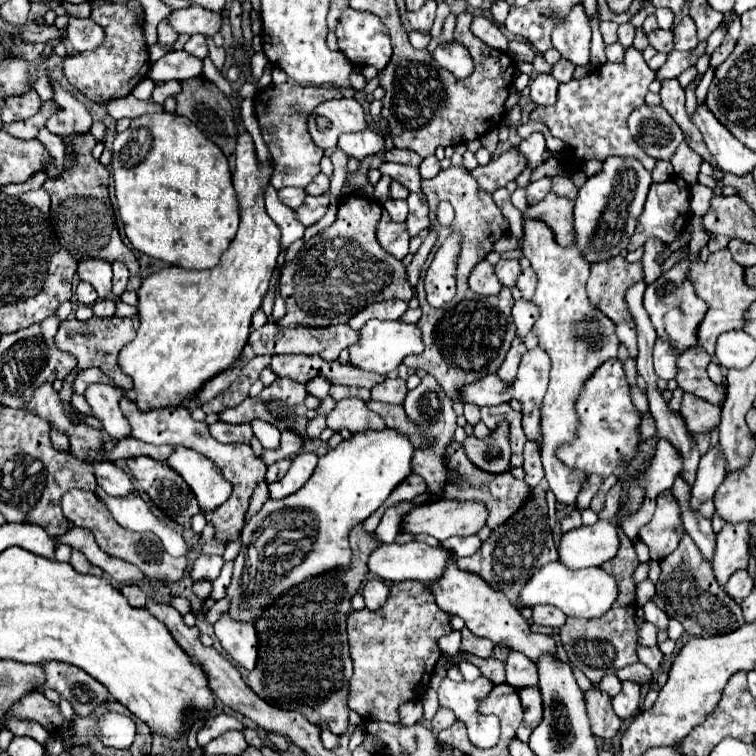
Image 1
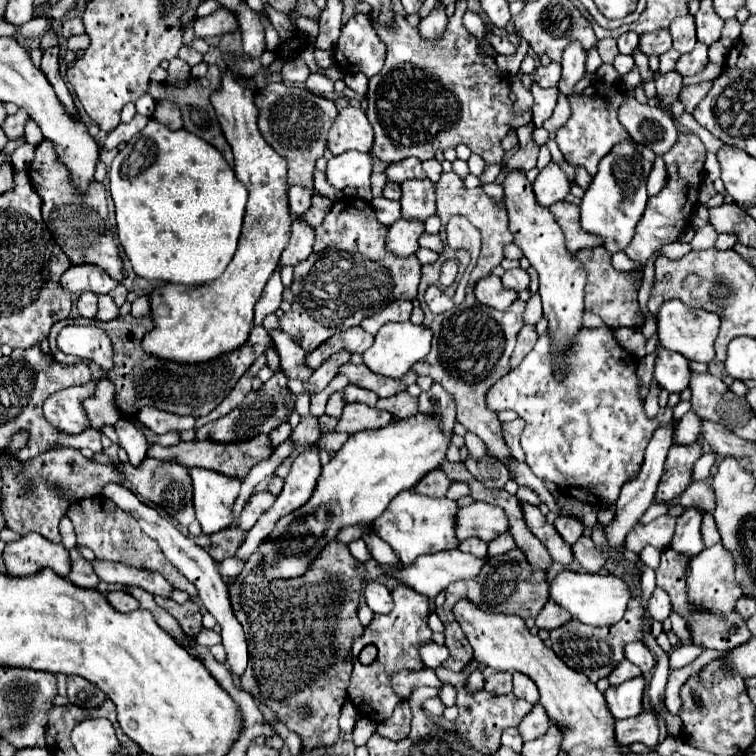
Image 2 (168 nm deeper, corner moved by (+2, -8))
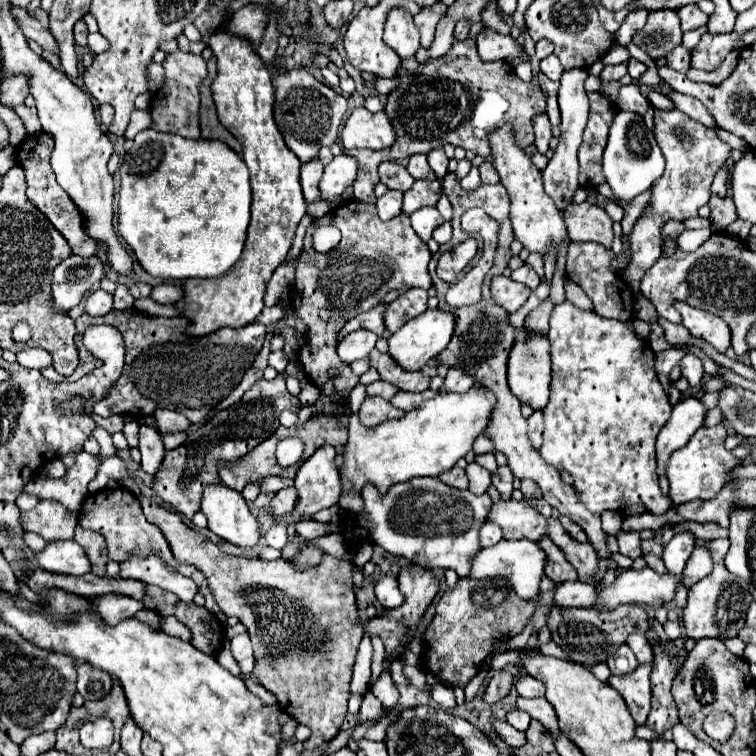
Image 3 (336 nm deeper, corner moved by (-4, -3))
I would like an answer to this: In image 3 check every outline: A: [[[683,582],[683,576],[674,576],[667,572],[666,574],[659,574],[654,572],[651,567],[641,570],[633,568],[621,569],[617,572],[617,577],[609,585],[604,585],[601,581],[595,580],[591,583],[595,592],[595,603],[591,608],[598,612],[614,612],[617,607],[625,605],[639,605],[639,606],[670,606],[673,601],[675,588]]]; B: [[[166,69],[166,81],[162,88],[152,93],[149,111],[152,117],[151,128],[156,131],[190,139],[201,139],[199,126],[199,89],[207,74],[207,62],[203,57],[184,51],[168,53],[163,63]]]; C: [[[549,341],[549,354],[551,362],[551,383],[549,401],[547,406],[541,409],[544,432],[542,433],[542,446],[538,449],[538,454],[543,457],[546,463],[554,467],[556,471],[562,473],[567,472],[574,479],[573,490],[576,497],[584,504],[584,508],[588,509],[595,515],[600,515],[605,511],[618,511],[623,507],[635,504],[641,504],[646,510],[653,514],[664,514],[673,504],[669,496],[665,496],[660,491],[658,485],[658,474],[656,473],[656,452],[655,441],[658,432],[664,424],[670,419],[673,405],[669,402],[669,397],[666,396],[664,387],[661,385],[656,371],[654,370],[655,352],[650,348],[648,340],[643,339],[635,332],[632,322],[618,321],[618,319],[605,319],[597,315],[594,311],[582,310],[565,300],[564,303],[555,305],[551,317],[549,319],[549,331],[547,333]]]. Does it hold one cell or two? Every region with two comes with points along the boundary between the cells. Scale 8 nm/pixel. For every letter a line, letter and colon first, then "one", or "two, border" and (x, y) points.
A: one
B: one
C: one

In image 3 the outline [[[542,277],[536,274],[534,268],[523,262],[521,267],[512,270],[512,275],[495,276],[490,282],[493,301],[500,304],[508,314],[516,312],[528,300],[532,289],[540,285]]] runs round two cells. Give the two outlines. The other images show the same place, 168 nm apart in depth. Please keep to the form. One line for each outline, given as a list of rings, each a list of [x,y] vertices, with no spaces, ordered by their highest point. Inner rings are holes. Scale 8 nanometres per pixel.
[[[523,262],[518,269],[512,270],[512,275],[510,275],[510,277],[514,281],[528,286],[531,290],[536,289],[542,280],[542,277],[536,274],[534,268],[530,267],[530,265],[525,262]]]
[[[506,275],[495,276],[490,282],[490,291],[493,301],[500,304],[508,314],[516,312],[528,300],[531,289],[524,284],[512,280]]]

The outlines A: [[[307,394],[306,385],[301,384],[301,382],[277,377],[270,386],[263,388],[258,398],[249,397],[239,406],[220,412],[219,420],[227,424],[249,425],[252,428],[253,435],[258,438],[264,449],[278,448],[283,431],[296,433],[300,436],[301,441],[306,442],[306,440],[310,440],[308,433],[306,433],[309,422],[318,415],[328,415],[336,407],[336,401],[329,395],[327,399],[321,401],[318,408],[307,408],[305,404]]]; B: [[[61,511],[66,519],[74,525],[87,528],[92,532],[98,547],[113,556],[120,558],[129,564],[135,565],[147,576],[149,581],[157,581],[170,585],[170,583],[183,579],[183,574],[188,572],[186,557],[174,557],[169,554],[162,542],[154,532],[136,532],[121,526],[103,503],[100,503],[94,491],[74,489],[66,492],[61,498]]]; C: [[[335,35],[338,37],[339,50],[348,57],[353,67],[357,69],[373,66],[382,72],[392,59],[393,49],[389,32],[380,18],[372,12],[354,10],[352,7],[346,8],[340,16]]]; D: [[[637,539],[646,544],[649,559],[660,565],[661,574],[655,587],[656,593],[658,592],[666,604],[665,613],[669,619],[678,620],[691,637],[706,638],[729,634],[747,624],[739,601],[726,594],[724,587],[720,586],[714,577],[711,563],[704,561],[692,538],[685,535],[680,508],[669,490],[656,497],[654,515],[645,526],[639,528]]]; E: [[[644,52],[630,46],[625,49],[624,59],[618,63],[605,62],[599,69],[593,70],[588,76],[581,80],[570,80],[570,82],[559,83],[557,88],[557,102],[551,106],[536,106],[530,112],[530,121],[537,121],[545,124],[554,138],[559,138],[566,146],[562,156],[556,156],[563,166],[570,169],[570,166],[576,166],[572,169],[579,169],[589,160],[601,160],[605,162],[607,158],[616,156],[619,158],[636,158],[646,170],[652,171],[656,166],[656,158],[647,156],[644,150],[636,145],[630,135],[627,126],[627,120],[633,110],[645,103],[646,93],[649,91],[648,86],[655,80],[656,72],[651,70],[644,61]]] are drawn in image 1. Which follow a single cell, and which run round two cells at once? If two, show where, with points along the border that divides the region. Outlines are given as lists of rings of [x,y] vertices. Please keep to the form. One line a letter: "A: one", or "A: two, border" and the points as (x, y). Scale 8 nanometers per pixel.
A: two, border (249, 424), (255, 417), (259, 417), (268, 421), (280, 433)
B: one
C: one
D: two, border (684, 535), (679, 539), (677, 546), (658, 562)
E: one

